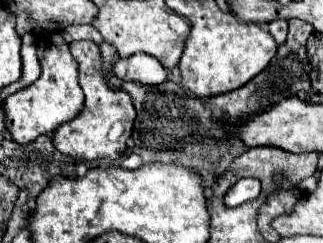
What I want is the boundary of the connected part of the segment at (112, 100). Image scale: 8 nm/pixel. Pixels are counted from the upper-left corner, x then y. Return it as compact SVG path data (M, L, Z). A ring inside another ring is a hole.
M92 40L72 42L70 52L80 66L80 86L86 94L86 102L84 112L76 120L70 120L56 130L54 146L74 160L122 158L126 152L126 140L132 134L132 124L136 118L132 98L126 92L114 92L108 88L108 84L104 82L104 72L100 68L100 50Z

